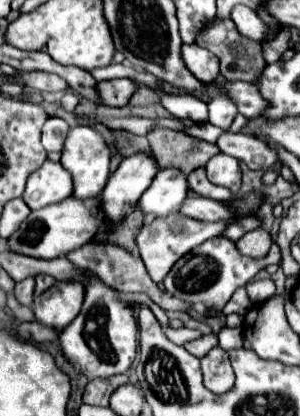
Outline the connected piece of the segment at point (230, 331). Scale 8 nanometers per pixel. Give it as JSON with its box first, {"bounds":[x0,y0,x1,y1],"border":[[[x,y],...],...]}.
{"bounds":[218,327,244,351],"border":[[[223,327],[218,333],[218,345],[225,351],[239,349],[244,346],[243,330],[241,327]]]}

